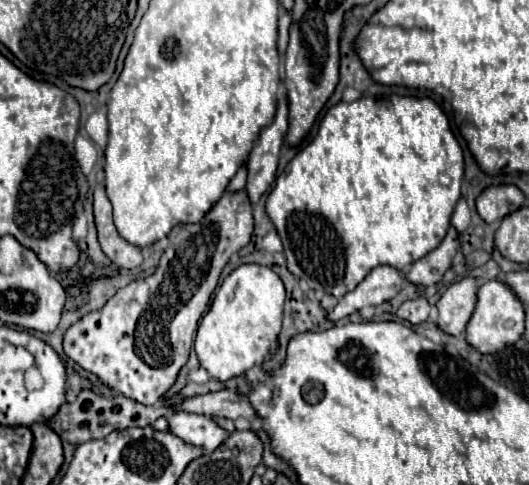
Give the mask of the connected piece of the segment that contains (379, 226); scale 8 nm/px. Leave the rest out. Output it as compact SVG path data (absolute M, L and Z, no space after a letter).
M363 96L355 102L339 102L325 112L315 138L295 154L295 158L289 162L289 170L285 170L275 180L275 188L267 196L267 214L273 220L279 236L281 236L283 252L287 258L287 268L293 272L293 276L305 278L313 290L321 288L321 290L341 298L347 292L355 290L355 286L375 266L389 264L389 266L403 270L407 264L411 264L411 262L423 258L427 252L431 252L445 238L445 232L451 224L451 214L455 210L457 200L461 198L463 174L464 158L461 146L455 140L455 136L449 128L449 120L437 102L433 102L431 98L413 98L413 96L389 96L389 98Z

